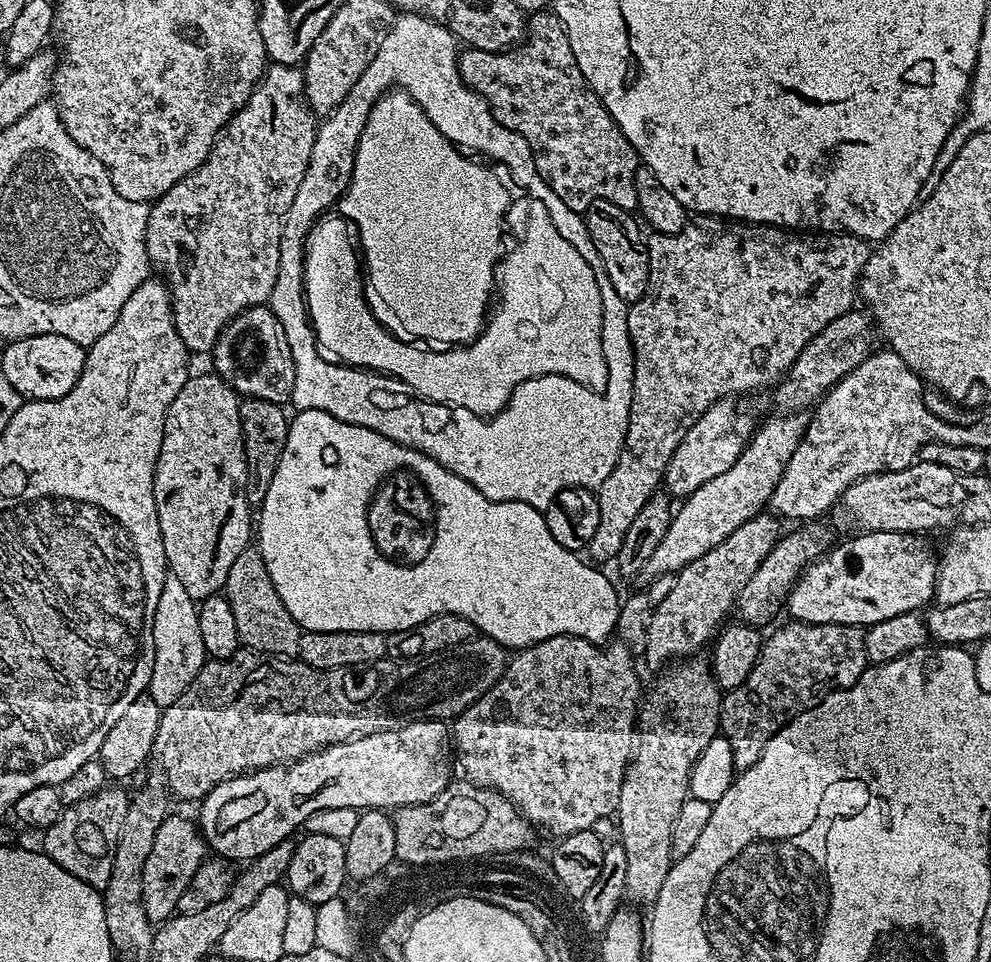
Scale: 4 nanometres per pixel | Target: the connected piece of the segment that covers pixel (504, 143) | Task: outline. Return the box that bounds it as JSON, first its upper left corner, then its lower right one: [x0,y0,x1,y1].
[268,12,634,502]

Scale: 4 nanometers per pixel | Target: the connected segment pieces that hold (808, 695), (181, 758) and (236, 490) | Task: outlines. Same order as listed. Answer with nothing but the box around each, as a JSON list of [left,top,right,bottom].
[[719,622,869,770],[152,634,509,802],[154,375,254,602]]

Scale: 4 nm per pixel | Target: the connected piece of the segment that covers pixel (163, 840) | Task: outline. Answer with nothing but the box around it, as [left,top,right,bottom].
[142,814,209,926]

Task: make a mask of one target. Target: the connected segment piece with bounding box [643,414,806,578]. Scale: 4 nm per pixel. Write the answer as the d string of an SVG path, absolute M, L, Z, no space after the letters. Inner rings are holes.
M772 414L765 424L763 421L745 445L738 462L734 462L726 474L718 474L718 478L710 478L706 486L698 486L698 490L691 492L681 503L684 505L675 509L670 530L666 530L666 538L658 542L658 550L654 550L644 563L643 575L664 578L682 571L688 563L726 542L738 526L761 513L766 501L771 499L774 486L778 486L778 478L782 478L794 450L798 450L805 427L805 417L800 414Z

